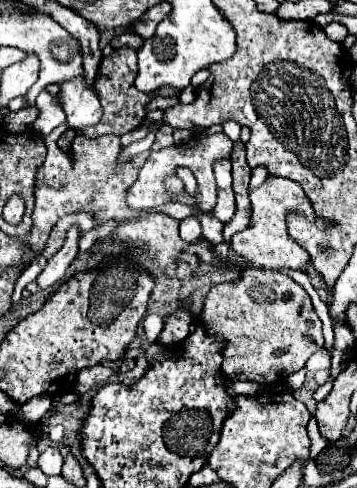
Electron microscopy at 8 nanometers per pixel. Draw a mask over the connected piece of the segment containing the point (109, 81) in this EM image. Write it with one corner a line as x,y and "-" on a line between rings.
118,48
110,56
102,58
98,78
96,78
96,92
98,92
98,98
102,102
104,116
102,116
100,124
86,128
84,136
88,136
88,138
98,138
98,136
104,136
104,134
122,136
122,134
134,130
136,126
140,126
140,122
144,120
144,116
148,112
146,104
154,96
136,90
136,86
134,86
136,70
138,70
138,58
136,58
136,50
132,50
132,48

